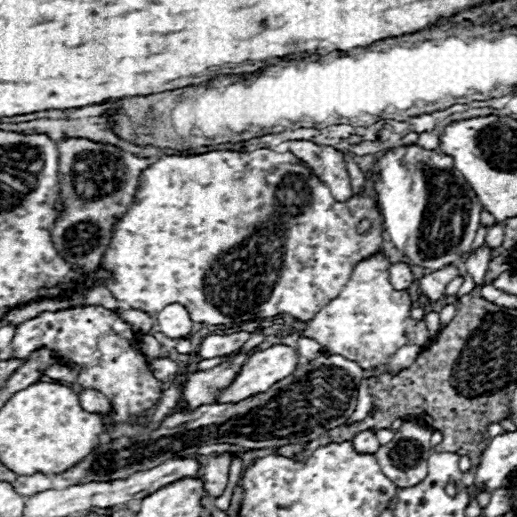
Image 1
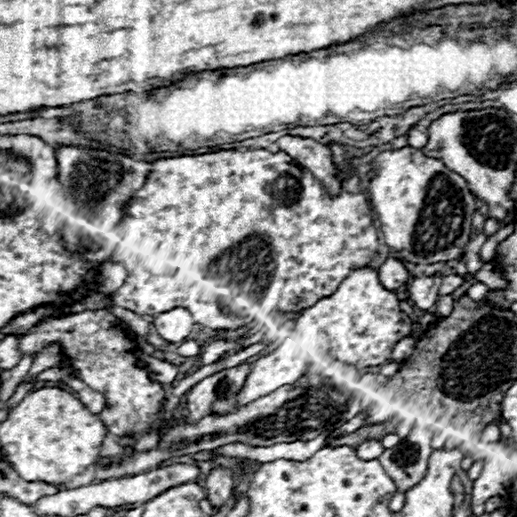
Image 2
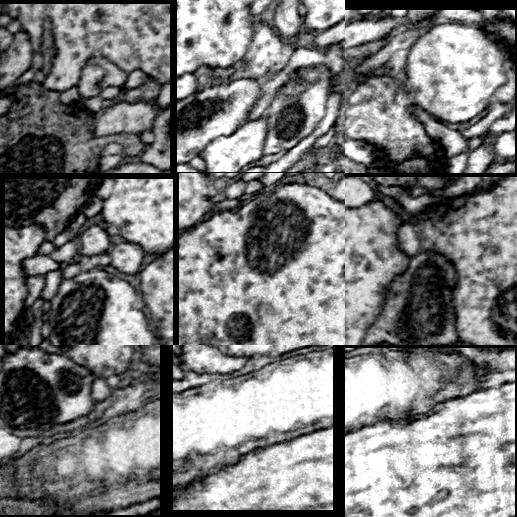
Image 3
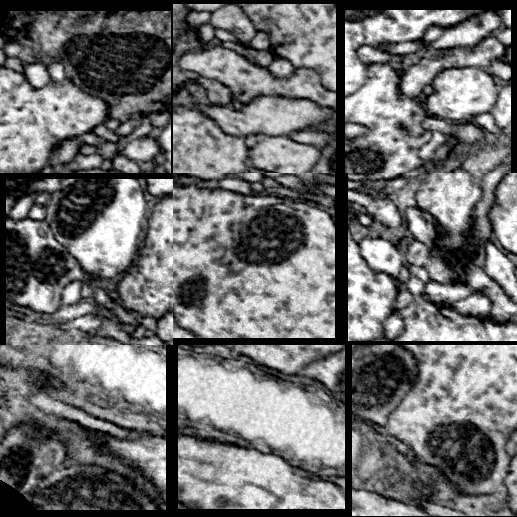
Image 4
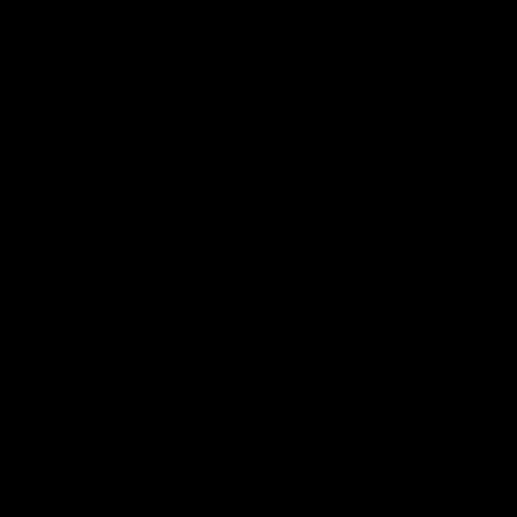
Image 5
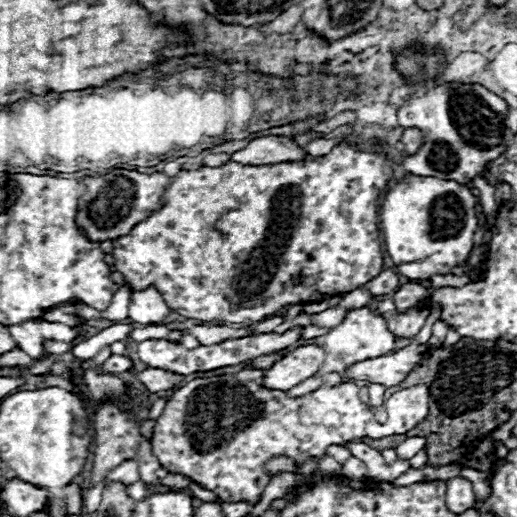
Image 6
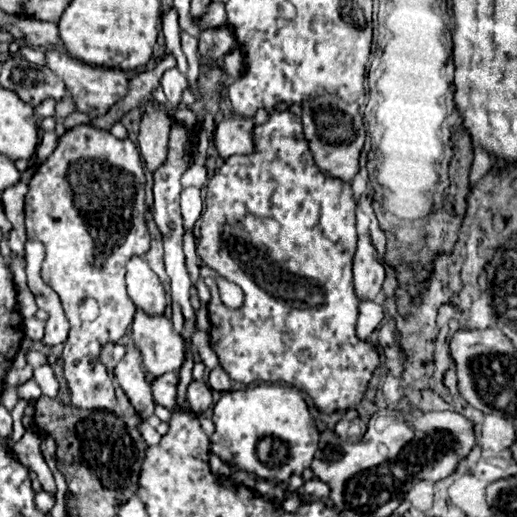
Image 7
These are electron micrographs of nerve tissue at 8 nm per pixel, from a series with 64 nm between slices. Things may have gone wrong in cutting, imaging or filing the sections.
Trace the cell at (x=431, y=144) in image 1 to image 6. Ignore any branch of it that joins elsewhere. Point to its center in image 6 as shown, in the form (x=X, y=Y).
(x=412, y=139)

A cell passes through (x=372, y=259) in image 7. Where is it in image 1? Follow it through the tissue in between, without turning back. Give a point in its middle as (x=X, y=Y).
(x=329, y=165)

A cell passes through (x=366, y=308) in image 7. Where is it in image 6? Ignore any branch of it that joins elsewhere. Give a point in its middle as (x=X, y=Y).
(x=321, y=147)

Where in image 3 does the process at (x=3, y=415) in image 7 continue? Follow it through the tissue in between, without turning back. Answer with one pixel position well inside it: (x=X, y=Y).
(x=7, y=66)

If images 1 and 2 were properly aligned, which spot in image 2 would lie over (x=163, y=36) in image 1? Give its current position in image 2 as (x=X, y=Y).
(x=158, y=33)

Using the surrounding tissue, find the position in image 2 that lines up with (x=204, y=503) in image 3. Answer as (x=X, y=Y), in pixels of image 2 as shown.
(x=318, y=9)

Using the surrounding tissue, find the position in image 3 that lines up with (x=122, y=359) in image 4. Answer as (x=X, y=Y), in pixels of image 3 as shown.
(x=202, y=413)

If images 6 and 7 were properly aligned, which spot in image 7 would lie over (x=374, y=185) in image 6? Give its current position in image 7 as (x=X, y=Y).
(x=316, y=383)

